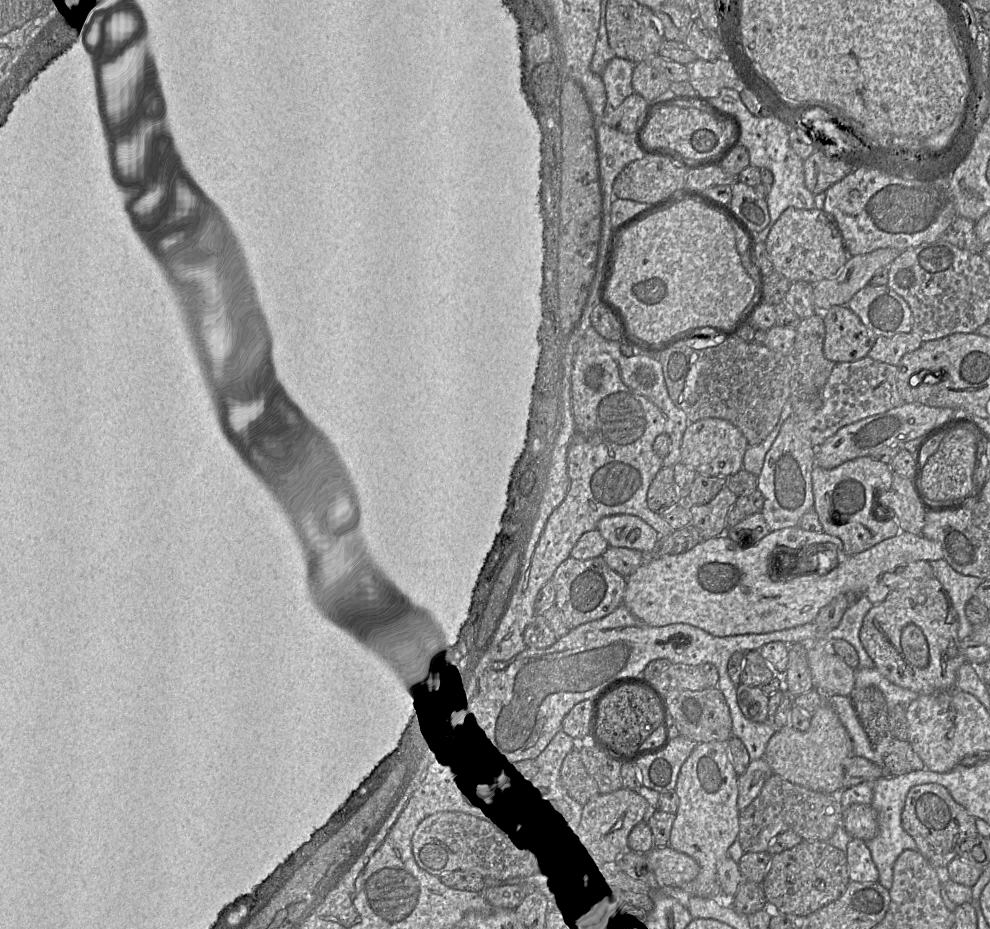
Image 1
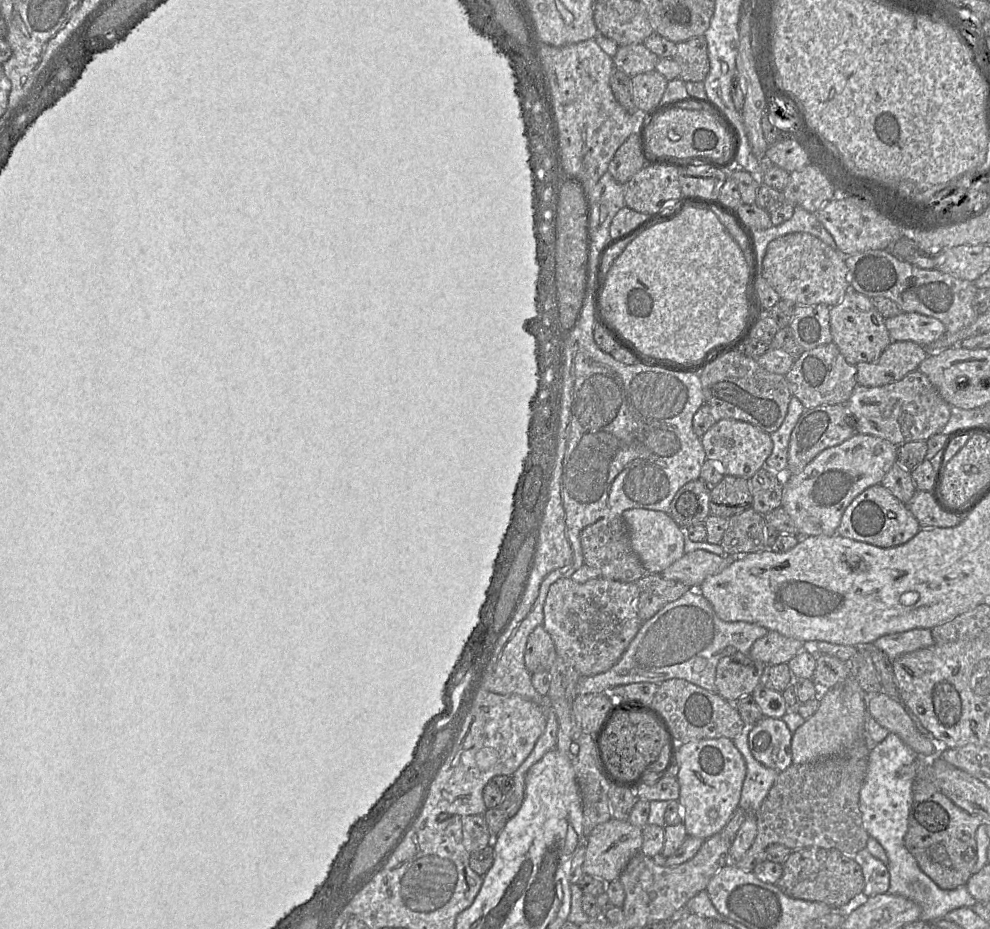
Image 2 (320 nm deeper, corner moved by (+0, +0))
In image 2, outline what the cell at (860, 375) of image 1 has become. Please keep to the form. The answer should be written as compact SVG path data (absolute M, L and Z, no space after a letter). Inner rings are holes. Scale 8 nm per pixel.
M918 370L903 379L883 386L857 385L845 403L851 425L857 433L873 435L896 446L924 440L941 432L950 418L951 406L941 397L926 375Z

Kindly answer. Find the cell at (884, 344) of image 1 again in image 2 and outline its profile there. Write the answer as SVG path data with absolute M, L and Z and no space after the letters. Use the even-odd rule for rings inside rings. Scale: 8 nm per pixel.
M891 341L881 356L873 362L856 364L858 385L877 387L900 381L916 371L927 357L924 347L912 341Z

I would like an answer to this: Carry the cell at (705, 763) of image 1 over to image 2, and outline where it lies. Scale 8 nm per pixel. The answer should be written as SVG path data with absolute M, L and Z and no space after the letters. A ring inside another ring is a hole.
M721 737L677 744L676 761L678 802L683 806L687 835L707 840L722 831L738 808L746 775L745 760L733 740Z

